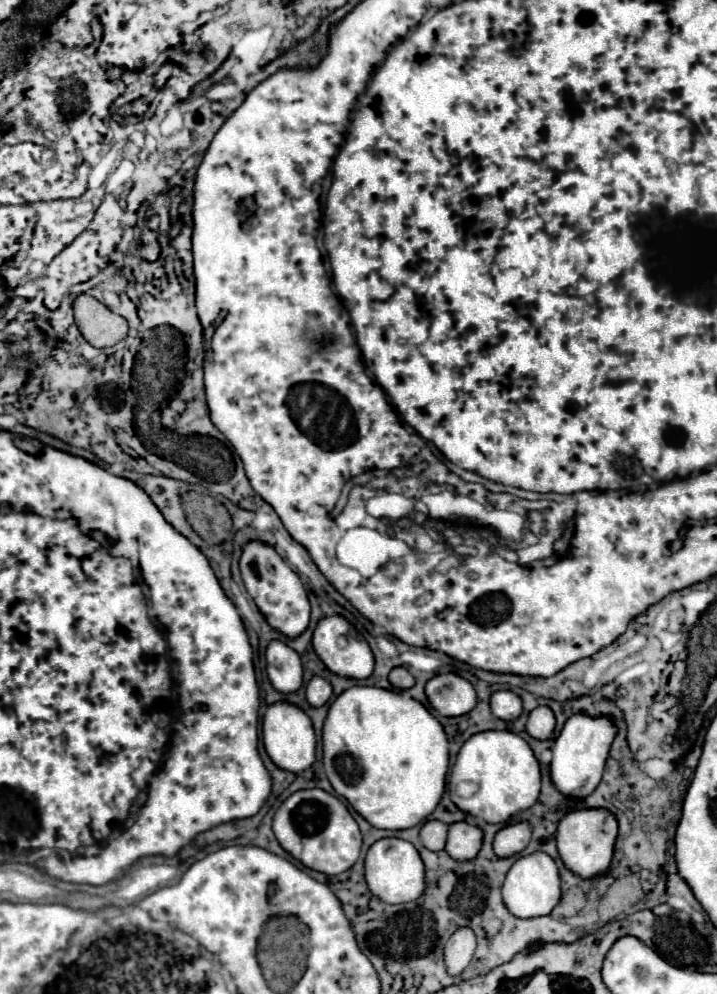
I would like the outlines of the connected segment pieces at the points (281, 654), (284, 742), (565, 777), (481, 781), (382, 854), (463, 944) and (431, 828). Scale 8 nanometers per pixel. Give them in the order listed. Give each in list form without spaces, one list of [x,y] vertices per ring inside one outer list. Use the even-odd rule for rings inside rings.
[[[271,640],[267,646],[267,676],[275,690],[289,694],[303,684],[303,666],[299,654],[281,640]]]
[[[285,700],[275,702],[267,708],[263,716],[263,744],[269,754],[269,758],[283,770],[289,772],[301,772],[307,770],[315,762],[315,730],[311,724],[311,718],[295,704],[289,704]]]
[[[577,712],[567,718],[561,734],[553,744],[553,760],[551,760],[551,780],[565,794],[573,798],[589,796],[595,786],[601,782],[603,768],[609,756],[609,748],[617,736],[619,728],[611,716],[587,716]]]
[[[487,730],[487,732],[479,732],[475,736],[471,736],[459,750],[457,760],[453,764],[451,770],[451,778],[449,778],[449,792],[451,792],[451,800],[467,814],[475,816],[475,818],[483,818],[485,822],[497,824],[497,822],[507,822],[513,814],[531,808],[539,796],[539,788],[541,788],[541,770],[539,770],[539,762],[533,754],[533,750],[529,748],[529,744],[515,732],[509,730]],[[463,788],[471,788],[473,792],[463,792]]]
[[[383,838],[377,840],[365,858],[365,880],[371,886],[371,892],[383,902],[411,902],[419,898],[425,890],[425,872],[423,862],[415,846],[401,838]]]
[[[469,926],[457,928],[457,932],[447,940],[445,944],[445,962],[447,972],[451,976],[459,974],[471,960],[471,954],[475,952],[475,932]]]
[[[429,820],[423,824],[419,838],[427,850],[443,850],[447,840],[447,824],[439,820]]]

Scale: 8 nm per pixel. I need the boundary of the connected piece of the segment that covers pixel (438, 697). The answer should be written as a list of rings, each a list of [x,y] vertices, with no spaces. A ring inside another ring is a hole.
[[[437,674],[425,684],[429,704],[441,716],[463,716],[477,704],[475,688],[469,680],[457,674]]]

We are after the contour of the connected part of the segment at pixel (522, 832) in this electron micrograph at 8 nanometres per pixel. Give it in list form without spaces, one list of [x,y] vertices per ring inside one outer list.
[[[529,822],[509,824],[497,832],[495,842],[493,842],[493,850],[501,858],[513,856],[513,854],[519,854],[521,850],[525,850],[529,840],[531,840],[531,824]]]

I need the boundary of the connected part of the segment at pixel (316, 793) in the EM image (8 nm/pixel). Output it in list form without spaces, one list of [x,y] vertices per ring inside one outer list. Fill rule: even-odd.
[[[321,788],[299,790],[291,794],[275,812],[273,832],[285,852],[289,852],[307,868],[327,876],[349,870],[361,852],[361,832],[355,818],[337,796]]]

